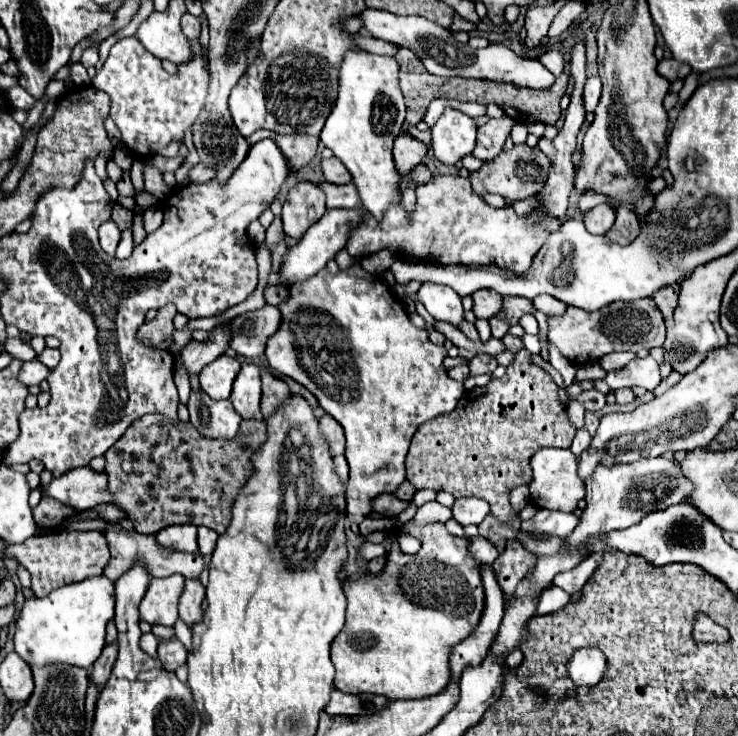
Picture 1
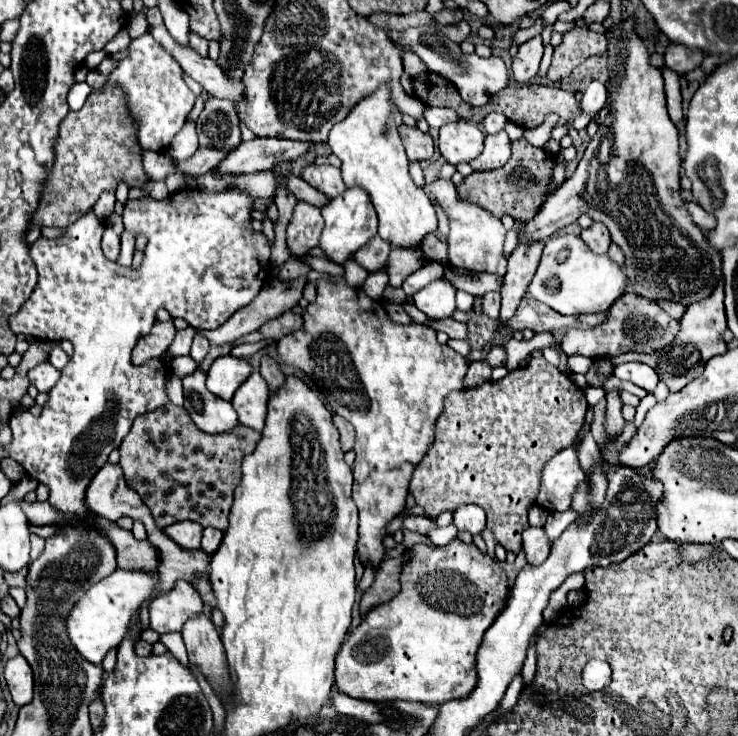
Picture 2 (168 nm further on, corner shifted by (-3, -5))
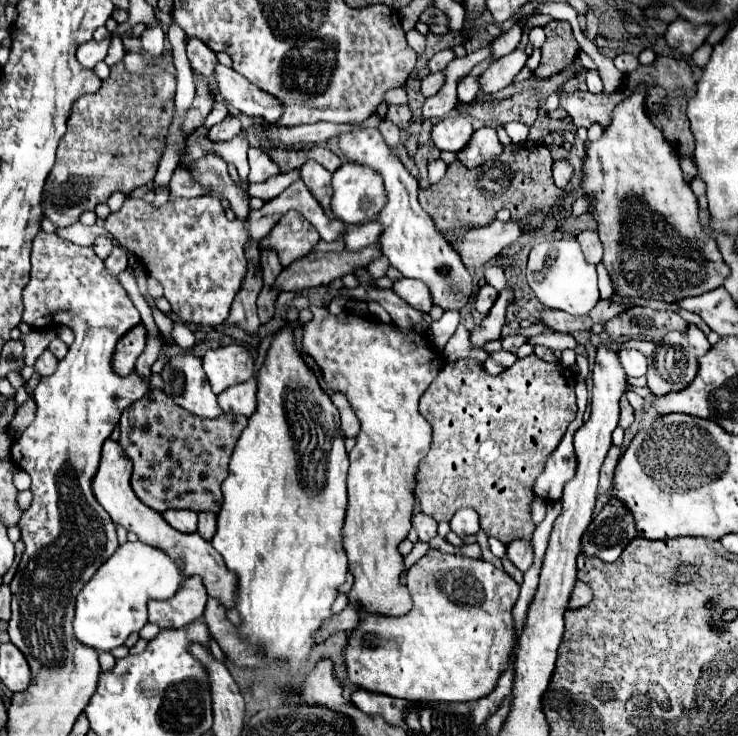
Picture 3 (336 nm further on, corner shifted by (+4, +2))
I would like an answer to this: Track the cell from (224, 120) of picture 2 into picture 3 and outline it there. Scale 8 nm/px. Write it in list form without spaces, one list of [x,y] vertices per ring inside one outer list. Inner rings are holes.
[[[214,105],[214,109],[208,113],[208,117],[204,119],[204,123],[202,123],[202,127],[204,129],[210,129],[212,125],[216,125],[216,123],[220,123],[224,117],[228,115],[228,109],[226,109],[226,105]]]

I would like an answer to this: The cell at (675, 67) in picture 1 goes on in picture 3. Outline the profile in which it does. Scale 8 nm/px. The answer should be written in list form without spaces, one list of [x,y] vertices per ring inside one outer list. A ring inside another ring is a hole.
[[[676,19],[668,25],[664,39],[666,43],[680,55],[692,55],[708,37],[708,33],[712,31],[710,25],[702,25],[702,27],[694,27],[688,21]]]

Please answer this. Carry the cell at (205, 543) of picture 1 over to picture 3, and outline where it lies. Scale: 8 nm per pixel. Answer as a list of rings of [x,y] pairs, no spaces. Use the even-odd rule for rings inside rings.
[[[198,513],[198,533],[210,541],[216,533],[216,515],[214,513]]]

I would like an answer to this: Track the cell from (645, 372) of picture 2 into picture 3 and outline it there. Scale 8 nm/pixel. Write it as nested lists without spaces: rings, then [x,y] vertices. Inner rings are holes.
[[[628,349],[628,351],[620,351],[618,355],[620,355],[620,363],[622,363],[628,377],[646,375],[646,357],[640,351]]]

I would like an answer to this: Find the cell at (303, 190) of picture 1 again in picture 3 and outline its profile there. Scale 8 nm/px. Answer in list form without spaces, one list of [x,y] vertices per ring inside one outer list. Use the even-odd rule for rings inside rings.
[[[288,211],[260,241],[260,247],[270,247],[278,253],[280,263],[286,267],[294,263],[298,257],[304,257],[312,251],[312,247],[320,241],[318,231],[310,225],[302,213]]]

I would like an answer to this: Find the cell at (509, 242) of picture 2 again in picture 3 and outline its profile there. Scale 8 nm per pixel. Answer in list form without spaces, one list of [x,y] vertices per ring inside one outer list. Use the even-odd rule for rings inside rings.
[[[498,266],[486,268],[485,278],[487,284],[493,286],[498,292],[507,287],[507,280],[504,271]]]

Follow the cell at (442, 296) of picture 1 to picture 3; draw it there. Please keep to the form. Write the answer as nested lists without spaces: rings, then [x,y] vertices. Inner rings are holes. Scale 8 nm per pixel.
[[[404,277],[404,279],[400,279],[400,281],[394,283],[392,291],[398,297],[402,297],[408,305],[412,305],[412,307],[416,307],[416,309],[420,309],[424,313],[428,313],[434,307],[432,297],[430,297],[430,289],[428,289],[428,285],[424,281],[406,279]]]

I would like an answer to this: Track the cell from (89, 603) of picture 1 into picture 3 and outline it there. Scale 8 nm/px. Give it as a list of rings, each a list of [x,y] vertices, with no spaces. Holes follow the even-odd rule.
[[[126,541],[78,593],[74,615],[76,639],[96,651],[112,651],[118,645],[124,645],[132,631],[140,631],[148,623],[146,603],[150,599],[172,597],[180,583],[182,575],[178,565],[164,551],[142,541]]]

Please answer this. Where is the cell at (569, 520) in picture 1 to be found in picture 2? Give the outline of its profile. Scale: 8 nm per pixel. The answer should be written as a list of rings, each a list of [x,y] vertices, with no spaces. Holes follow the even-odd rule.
[[[531,526],[523,532],[523,552],[525,552],[527,564],[539,566],[549,556],[549,550],[551,550],[551,544],[549,544],[543,528]]]

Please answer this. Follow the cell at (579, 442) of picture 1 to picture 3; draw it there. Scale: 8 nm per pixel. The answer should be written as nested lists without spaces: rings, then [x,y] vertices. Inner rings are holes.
[[[612,495],[586,529],[582,537],[582,553],[612,563],[636,535],[638,529],[630,509]]]

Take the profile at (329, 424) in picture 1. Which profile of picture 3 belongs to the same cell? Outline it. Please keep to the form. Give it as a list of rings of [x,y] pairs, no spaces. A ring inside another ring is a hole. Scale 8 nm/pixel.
[[[330,393],[330,399],[334,401],[334,405],[338,407],[340,411],[340,425],[342,425],[342,433],[346,437],[356,437],[358,435],[358,429],[360,429],[360,423],[354,415],[354,411],[350,409],[350,403],[346,401],[346,397],[342,393]]]

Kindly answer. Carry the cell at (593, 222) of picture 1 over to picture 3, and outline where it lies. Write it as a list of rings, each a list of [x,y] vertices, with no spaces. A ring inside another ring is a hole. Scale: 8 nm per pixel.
[[[580,231],[576,239],[582,245],[582,251],[584,251],[584,257],[588,263],[600,263],[602,261],[604,249],[602,249],[602,243],[600,243],[596,231]]]

